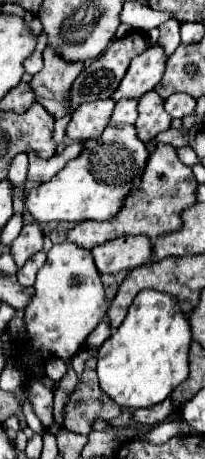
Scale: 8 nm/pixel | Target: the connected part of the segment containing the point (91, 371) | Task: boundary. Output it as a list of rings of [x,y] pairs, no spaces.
[[[90,357],[84,367],[84,375],[76,385],[70,401],[66,405],[64,427],[74,433],[90,435],[96,419],[110,421],[118,417],[122,409],[102,393],[96,377],[96,357]]]

